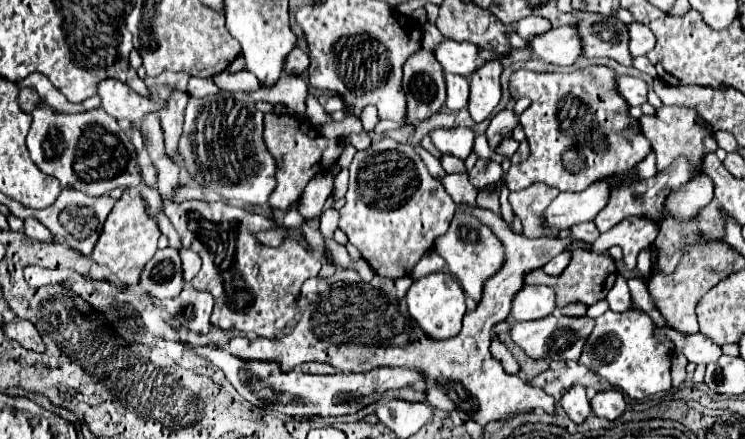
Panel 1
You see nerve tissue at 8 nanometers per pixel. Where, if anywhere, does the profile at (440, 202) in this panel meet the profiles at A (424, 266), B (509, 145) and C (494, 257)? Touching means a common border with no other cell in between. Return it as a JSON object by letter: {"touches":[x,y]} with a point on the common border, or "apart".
{"A":{"touches":[419,260]},"B":"apart","C":{"touches":[446,229]}}

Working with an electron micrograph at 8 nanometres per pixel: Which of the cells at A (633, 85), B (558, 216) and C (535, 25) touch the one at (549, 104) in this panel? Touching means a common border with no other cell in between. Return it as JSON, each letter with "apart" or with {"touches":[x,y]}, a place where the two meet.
{"A":{"touches":[621,94]},"B":{"touches":[586,187]},"C":"apart"}

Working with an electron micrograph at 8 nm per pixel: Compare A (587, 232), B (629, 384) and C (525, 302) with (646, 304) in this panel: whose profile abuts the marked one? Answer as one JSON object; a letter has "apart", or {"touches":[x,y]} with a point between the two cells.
{"A":"apart","B":{"touches":[646,314]},"C":"apart"}

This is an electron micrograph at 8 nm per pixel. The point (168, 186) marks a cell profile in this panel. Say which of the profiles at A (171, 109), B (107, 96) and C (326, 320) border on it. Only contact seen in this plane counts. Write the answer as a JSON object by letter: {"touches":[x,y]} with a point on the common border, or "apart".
{"A":{"touches":[163,137]},"B":{"touches":[147,114]},"C":{"touches":[271,338]}}

